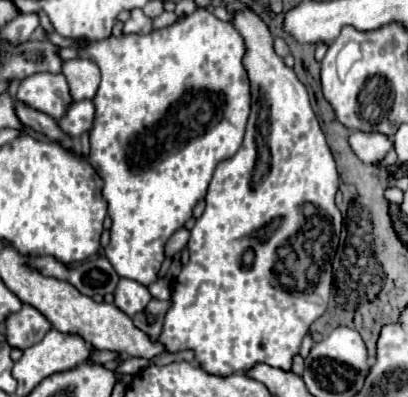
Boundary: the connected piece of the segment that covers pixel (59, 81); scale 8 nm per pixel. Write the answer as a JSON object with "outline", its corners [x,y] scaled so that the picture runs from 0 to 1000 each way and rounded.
{"outline":[[[154,181],[145,186],[81,186],[47,212],[42,252],[66,267],[120,287],[145,302],[164,287],[179,247],[169,237],[169,207]]]}

